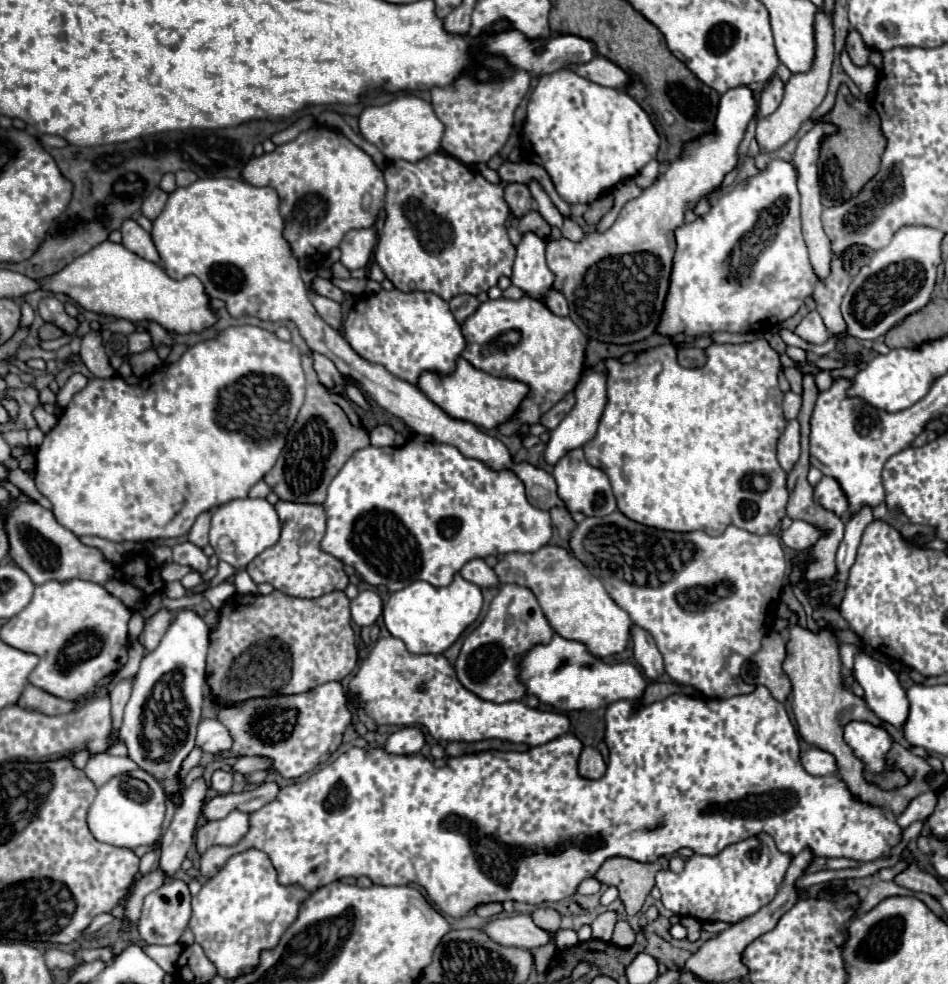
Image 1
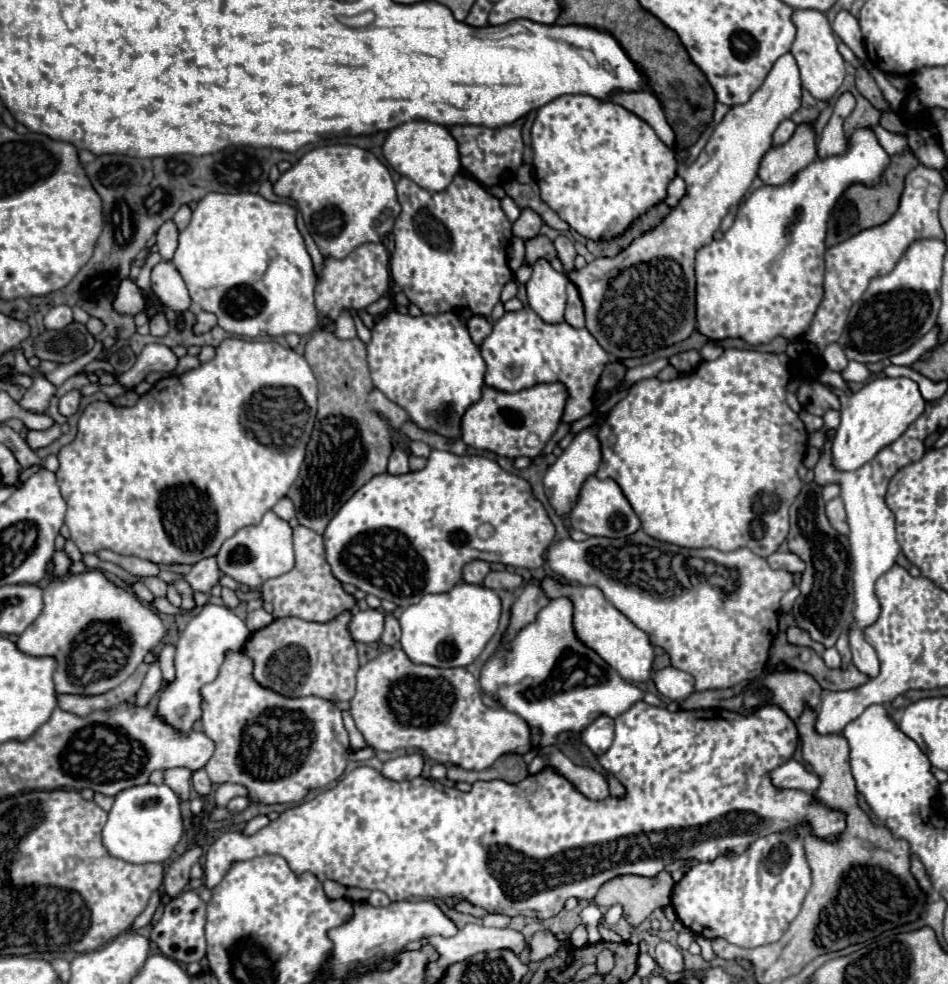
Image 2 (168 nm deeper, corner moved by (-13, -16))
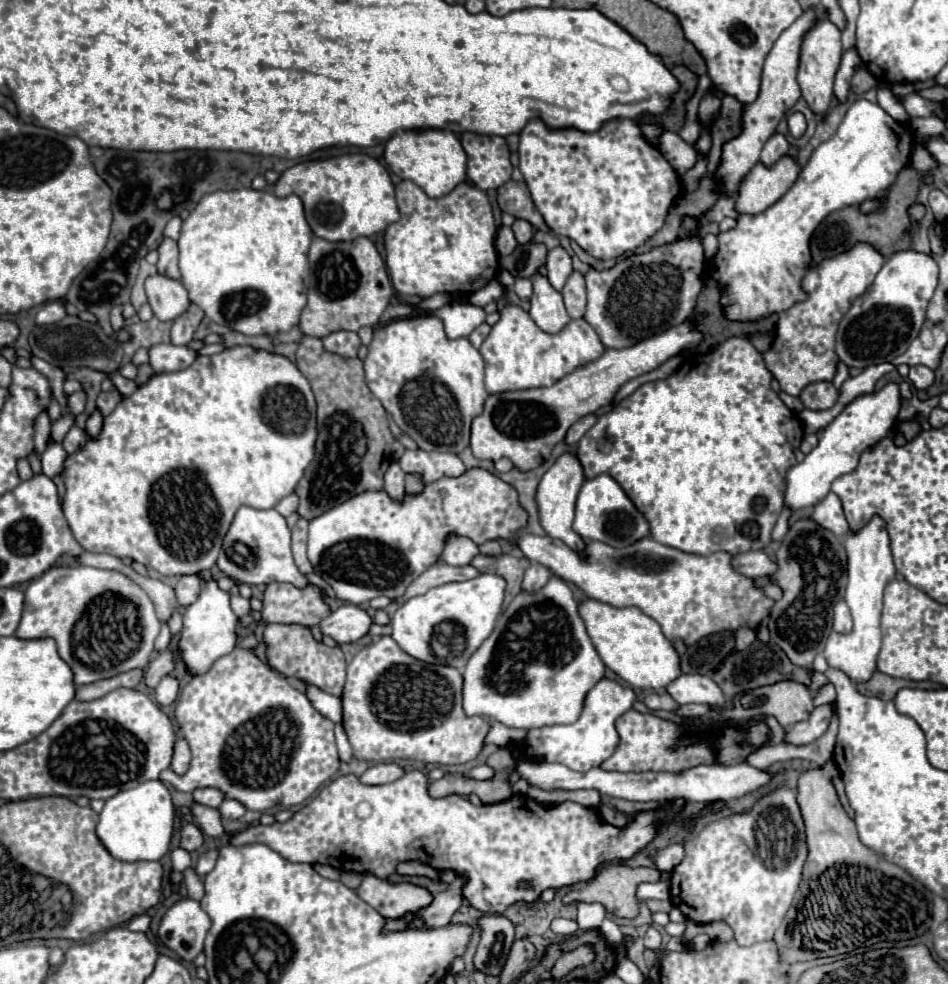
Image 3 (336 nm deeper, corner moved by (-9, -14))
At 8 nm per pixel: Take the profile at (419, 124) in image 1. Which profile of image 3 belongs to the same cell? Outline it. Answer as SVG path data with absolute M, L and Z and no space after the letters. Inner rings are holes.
M423 130L395 134L385 144L385 162L391 172L403 180L413 180L427 196L441 198L449 194L457 184L467 180L467 154L453 132L447 130Z

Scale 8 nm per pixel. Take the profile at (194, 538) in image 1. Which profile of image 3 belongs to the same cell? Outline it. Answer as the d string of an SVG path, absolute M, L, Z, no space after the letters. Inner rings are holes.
M181 576L177 586L175 586L175 594L177 594L177 604L187 608L191 606L197 598L199 598L199 590L201 590L201 578L199 576Z

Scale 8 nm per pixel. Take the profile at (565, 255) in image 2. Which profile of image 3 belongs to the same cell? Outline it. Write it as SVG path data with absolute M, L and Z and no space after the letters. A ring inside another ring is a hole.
M557 246L553 248L549 254L547 254L547 280L551 282L551 286L561 292L563 286L565 286L565 280L569 278L569 274L573 272L573 266L571 266L571 258L569 254Z

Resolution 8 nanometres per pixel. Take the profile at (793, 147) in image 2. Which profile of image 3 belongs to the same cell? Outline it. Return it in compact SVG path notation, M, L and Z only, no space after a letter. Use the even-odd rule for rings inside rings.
M781 158L771 170L765 166L753 166L739 186L739 196L735 202L737 214L761 214L773 206L795 182L799 174L799 164L795 158Z

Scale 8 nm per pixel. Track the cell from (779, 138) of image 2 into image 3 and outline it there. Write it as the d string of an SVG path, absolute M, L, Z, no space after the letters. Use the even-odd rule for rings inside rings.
M773 134L773 136L765 142L765 146L763 146L759 162L761 162L763 166L771 168L781 156L787 154L787 148L789 148L789 144L787 144L785 136L783 136L783 134Z

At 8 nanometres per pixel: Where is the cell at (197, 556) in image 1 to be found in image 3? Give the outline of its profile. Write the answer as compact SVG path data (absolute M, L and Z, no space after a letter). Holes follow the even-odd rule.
M231 596L231 608L233 612L243 618L243 616L249 616L251 614L251 606L249 606L249 600L243 598L243 596Z

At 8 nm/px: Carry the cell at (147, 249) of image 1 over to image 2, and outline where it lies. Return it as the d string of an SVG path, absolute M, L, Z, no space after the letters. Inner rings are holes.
M161 260L159 264L155 264L155 268L151 270L151 288L173 312L185 312L191 308L189 292L173 262Z

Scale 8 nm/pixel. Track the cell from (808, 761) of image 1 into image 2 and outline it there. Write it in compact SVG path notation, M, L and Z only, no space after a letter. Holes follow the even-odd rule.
M789 760L787 764L775 768L771 772L771 780L777 788L797 788L805 792L815 792L821 784L821 778L815 772L809 772L797 760Z

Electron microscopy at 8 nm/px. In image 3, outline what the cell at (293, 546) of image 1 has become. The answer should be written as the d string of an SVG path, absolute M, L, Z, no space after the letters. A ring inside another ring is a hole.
M273 582L265 588L261 614L265 622L273 624L305 624L311 628L315 640L321 642L323 636L319 634L319 622L329 614L329 606L313 584L299 590L291 584Z

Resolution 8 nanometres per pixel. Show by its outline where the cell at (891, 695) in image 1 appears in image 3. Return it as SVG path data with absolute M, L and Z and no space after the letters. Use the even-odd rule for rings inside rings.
M839 600L833 606L833 630L847 634L847 630L851 630L851 612L845 604L845 600Z

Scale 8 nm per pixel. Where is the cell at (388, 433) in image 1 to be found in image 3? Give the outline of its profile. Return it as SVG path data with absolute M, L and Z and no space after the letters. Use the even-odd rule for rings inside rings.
M393 462L385 474L385 492L393 500L405 498L405 474L403 474L403 470L399 470L397 462Z

